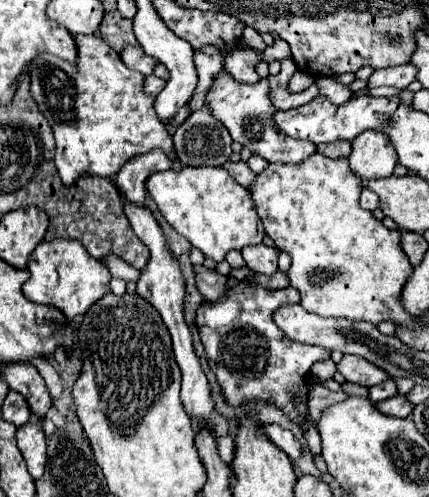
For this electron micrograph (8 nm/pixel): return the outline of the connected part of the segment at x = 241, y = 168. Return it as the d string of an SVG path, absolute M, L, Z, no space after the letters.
M226 162L226 164L222 164L222 168L228 170L230 176L242 186L248 186L254 180L254 172L244 162L236 162L236 164L234 162Z

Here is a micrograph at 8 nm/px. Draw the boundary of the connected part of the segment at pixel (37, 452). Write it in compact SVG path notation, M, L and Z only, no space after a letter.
M32 418L28 424L20 426L16 432L16 440L26 460L30 476L38 480L44 474L44 466L46 466L46 436L40 420Z

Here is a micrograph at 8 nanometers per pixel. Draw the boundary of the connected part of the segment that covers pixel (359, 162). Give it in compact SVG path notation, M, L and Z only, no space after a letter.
M366 130L352 142L352 152L348 156L350 170L362 178L362 182L374 178L392 176L396 166L396 150L390 140L376 130Z

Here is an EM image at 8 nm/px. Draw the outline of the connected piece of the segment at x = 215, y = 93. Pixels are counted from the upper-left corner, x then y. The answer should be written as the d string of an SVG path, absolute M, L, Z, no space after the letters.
M222 72L216 80L212 90L206 96L206 104L210 106L212 114L220 118L220 122L228 128L230 136L248 148L252 154L262 156L268 162L282 162L282 164L296 164L306 160L310 154L316 152L316 144L306 140L294 140L286 134L280 134L278 128L272 124L272 102L268 100L268 82L260 80L256 84L240 84L228 72Z

